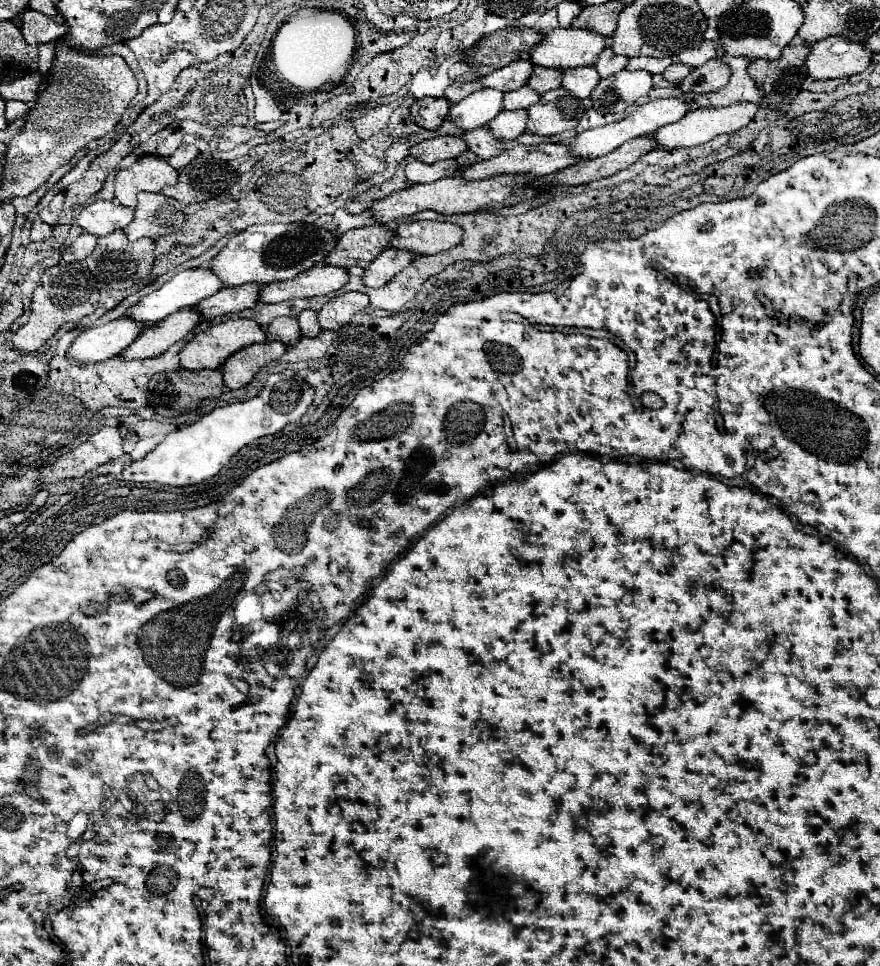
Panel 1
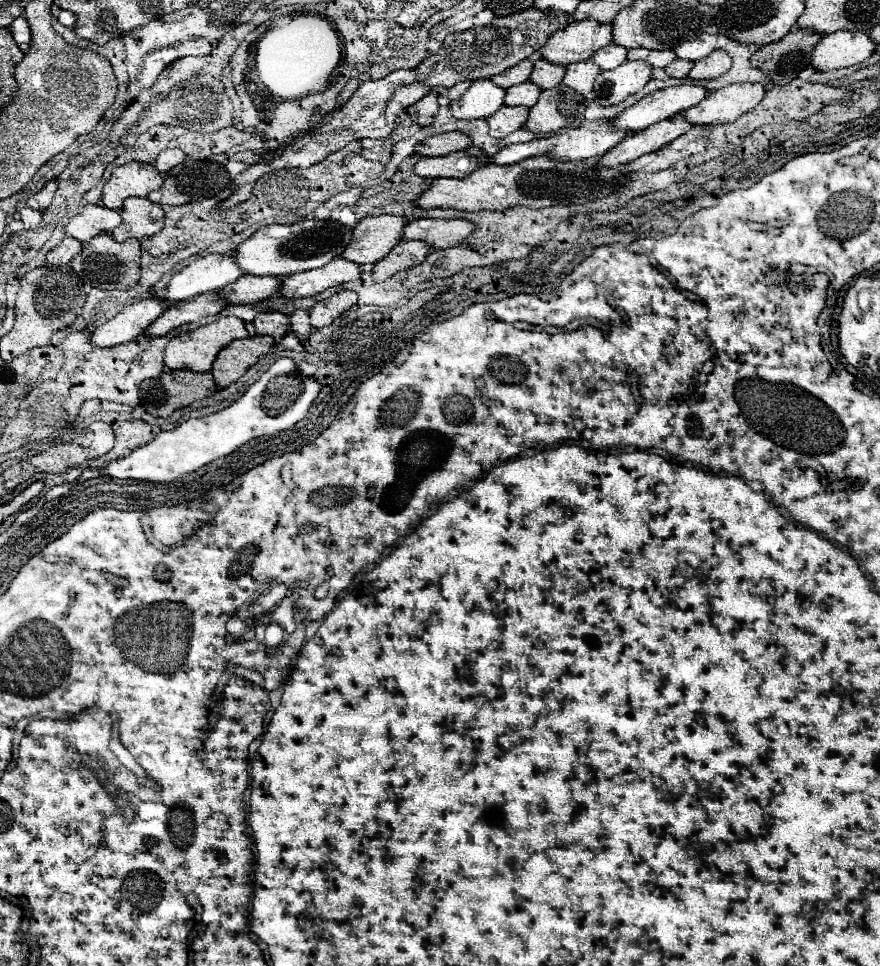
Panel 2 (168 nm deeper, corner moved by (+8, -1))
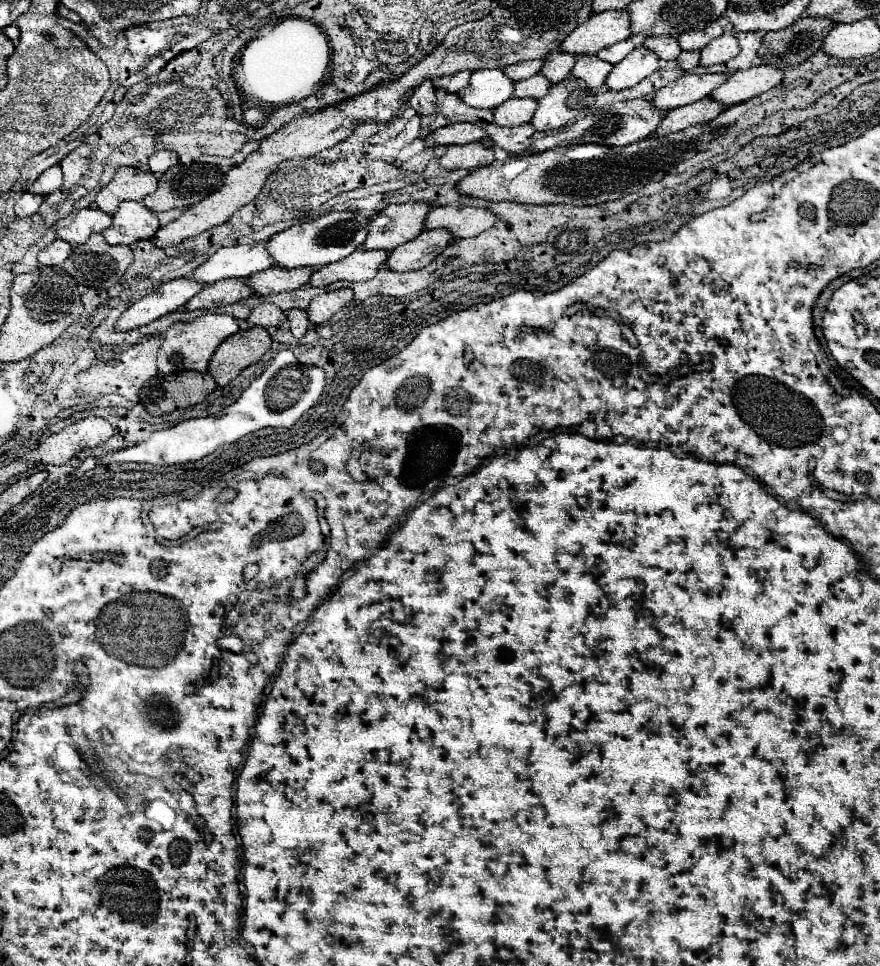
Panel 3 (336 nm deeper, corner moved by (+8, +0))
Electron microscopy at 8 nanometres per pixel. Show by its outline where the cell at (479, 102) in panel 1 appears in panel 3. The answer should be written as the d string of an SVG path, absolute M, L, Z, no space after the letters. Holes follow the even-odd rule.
M502 69L474 71L470 85L462 91L462 99L474 109L494 109L508 101L512 91L514 83L502 73Z

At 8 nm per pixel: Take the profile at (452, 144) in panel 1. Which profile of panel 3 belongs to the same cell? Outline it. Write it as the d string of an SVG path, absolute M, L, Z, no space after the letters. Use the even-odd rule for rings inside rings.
M456 123L456 125L448 125L442 129L432 131L426 139L424 145L426 147L438 147L438 145L466 145L466 143L474 143L486 137L486 131L480 129L480 125L474 123Z

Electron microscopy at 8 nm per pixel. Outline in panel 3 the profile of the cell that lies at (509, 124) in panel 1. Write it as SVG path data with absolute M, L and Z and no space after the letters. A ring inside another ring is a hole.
M508 99L500 107L494 109L494 123L500 127L516 127L522 123L528 123L536 111L534 99Z

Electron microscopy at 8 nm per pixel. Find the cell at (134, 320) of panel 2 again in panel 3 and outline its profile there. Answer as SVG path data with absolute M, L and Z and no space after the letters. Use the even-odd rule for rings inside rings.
M182 277L168 283L162 283L156 293L150 293L130 305L120 319L116 321L116 331L132 331L144 327L176 309L180 309L188 299L192 299L200 291L200 283L192 283L192 279Z

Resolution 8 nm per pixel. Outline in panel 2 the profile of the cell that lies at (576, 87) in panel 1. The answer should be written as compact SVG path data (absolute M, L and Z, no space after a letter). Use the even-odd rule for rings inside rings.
M586 60L586 62L574 62L570 66L566 66L566 76L564 76L564 84L574 88L576 92L580 94L588 94L594 86L594 80L596 76L600 74L602 70L592 62L592 60Z

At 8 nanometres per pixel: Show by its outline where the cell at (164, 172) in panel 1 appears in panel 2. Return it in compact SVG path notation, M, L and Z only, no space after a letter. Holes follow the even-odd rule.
M128 162L124 166L118 166L110 180L104 186L104 194L102 194L102 204L110 210L120 210L122 202L130 196L148 196L152 190L158 190L162 186L162 176L158 174L158 170L154 166L142 164L142 162Z

